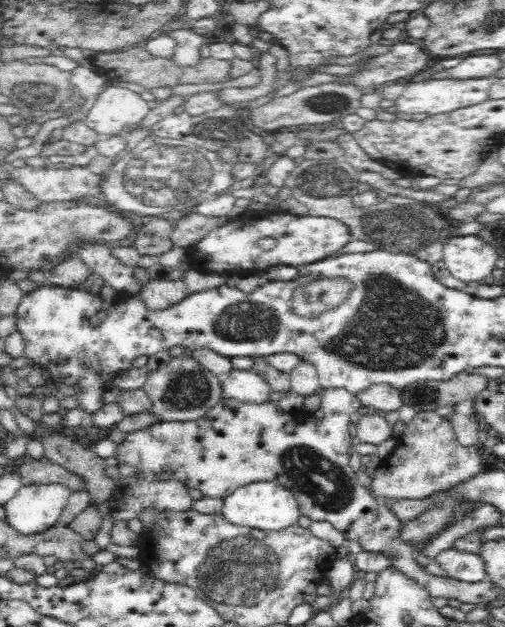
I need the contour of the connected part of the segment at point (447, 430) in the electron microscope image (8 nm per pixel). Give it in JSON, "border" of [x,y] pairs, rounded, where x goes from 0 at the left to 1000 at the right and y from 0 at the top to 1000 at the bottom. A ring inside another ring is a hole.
{"border":[[[857,656],[830,657],[812,673],[802,676],[790,697],[790,708],[778,724],[752,738],[735,770],[735,786],[747,801],[762,804],[782,796],[844,796],[846,793],[885,785],[923,766],[937,764],[954,751],[956,729],[950,710],[921,713],[909,708],[893,673]]]}

